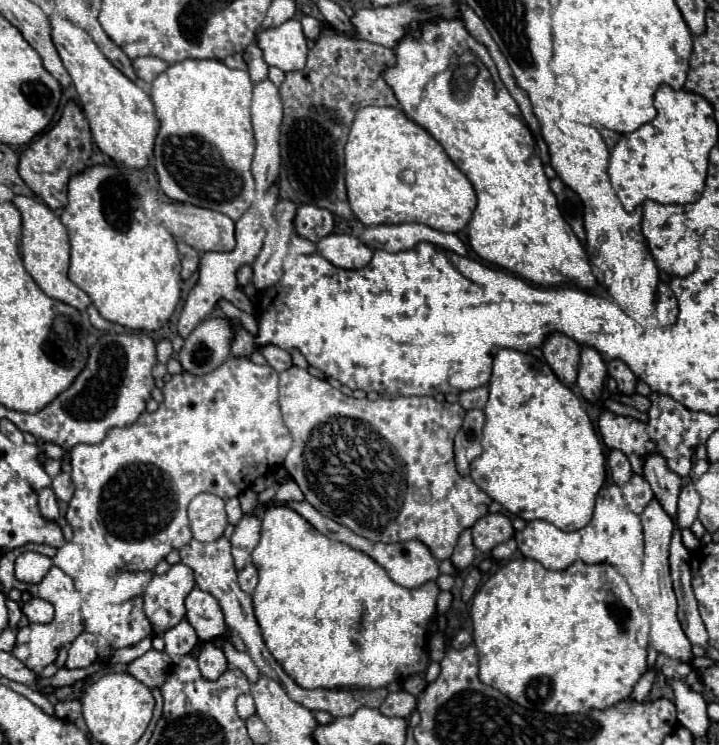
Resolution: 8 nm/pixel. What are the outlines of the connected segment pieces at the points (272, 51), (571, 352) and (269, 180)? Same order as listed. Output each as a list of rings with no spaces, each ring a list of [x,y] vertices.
[[[287,20],[271,30],[259,30],[257,40],[269,66],[277,66],[283,72],[305,68],[309,48],[299,20]]]
[[[561,332],[549,334],[543,344],[543,354],[547,364],[553,368],[553,372],[565,386],[575,384],[577,366],[579,366],[579,348],[581,346],[573,338]]]
[[[271,80],[257,82],[253,88],[253,102],[251,102],[251,120],[257,140],[257,150],[253,158],[253,178],[257,184],[257,194],[263,194],[279,176],[279,126],[283,120],[283,108],[281,108],[281,96],[279,88]]]

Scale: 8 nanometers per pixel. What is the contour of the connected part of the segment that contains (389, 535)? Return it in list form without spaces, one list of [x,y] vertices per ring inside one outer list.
[[[297,366],[279,374],[279,404],[283,422],[293,436],[293,446],[283,468],[297,482],[313,508],[355,534],[373,542],[405,542],[417,538],[437,560],[447,560],[453,554],[461,530],[471,528],[487,514],[491,498],[471,480],[471,476],[461,476],[455,470],[453,438],[465,414],[459,404],[437,402],[431,396],[381,396],[377,400],[357,400]]]

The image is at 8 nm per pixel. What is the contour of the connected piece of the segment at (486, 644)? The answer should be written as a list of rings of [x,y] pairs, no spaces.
[[[531,558],[509,560],[495,574],[491,574],[485,584],[481,584],[481,588],[477,590],[477,594],[473,598],[470,613],[471,620],[473,620],[473,638],[475,638],[477,652],[479,652],[481,680],[485,684],[489,684],[491,688],[497,688],[499,692],[509,696],[509,700],[521,704],[523,708],[541,710],[547,714],[581,714],[581,712],[589,712],[593,708],[605,710],[605,708],[611,708],[613,704],[619,704],[621,700],[627,700],[629,694],[633,692],[633,686],[637,684],[637,680],[649,670],[649,666],[647,666],[647,636],[649,636],[647,616],[639,608],[637,596],[631,592],[625,578],[611,564],[575,562],[565,570],[551,572],[551,570],[545,570],[537,560],[531,560]]]

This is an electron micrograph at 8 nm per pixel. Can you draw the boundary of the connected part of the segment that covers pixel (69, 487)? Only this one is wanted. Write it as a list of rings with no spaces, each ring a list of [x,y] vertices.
[[[61,472],[61,474],[57,474],[57,476],[53,478],[51,488],[53,488],[55,496],[57,496],[59,500],[63,500],[63,502],[69,502],[71,496],[73,496],[73,482],[71,482],[71,476],[65,474],[65,472]]]

